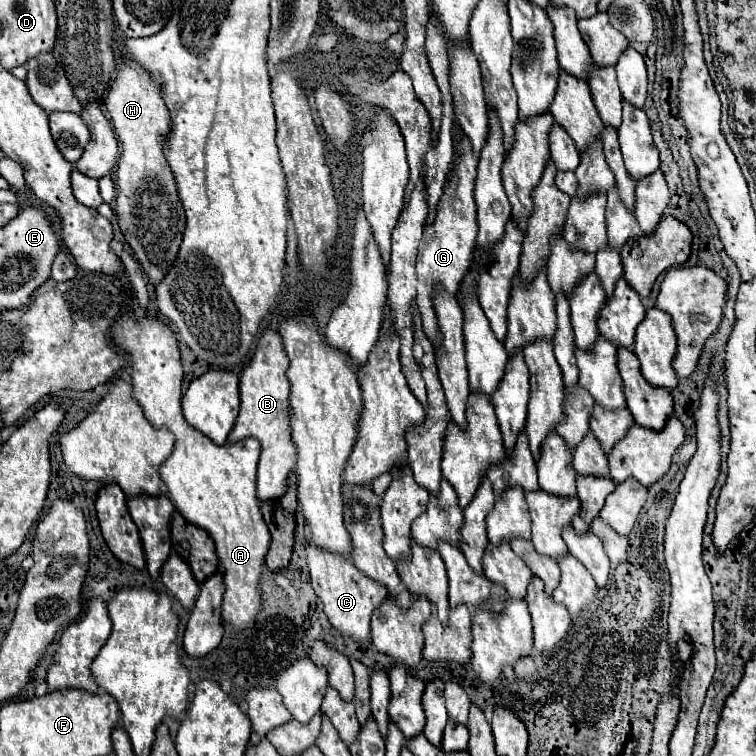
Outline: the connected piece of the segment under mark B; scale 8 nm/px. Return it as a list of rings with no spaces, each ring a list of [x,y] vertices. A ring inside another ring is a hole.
[[[266,329],[264,337],[258,341],[254,357],[248,367],[244,367],[240,375],[240,415],[228,435],[228,443],[238,443],[240,439],[254,437],[261,445],[261,454],[257,469],[257,495],[260,501],[278,499],[288,489],[288,475],[296,471],[296,443],[290,437],[290,383],[286,377],[288,359],[282,347],[282,337]]]

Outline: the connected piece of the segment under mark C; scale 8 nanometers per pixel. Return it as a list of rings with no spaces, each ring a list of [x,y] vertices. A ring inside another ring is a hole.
[[[306,545],[306,555],[308,555],[312,587],[314,587],[316,595],[322,599],[324,613],[328,615],[332,627],[338,629],[344,637],[350,637],[352,641],[368,643],[372,615],[388,599],[386,589],[378,587],[378,583],[368,583],[366,575],[358,573],[358,569],[352,565],[352,561],[348,557],[328,553],[328,551],[322,551],[312,545]]]

